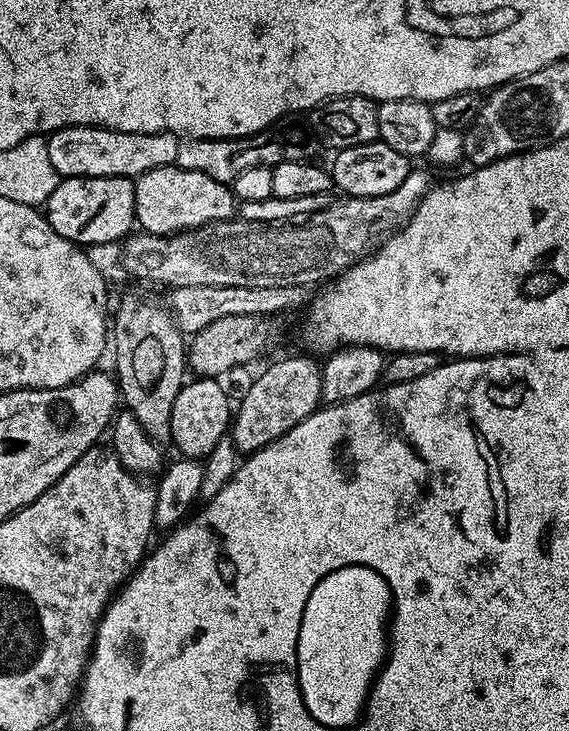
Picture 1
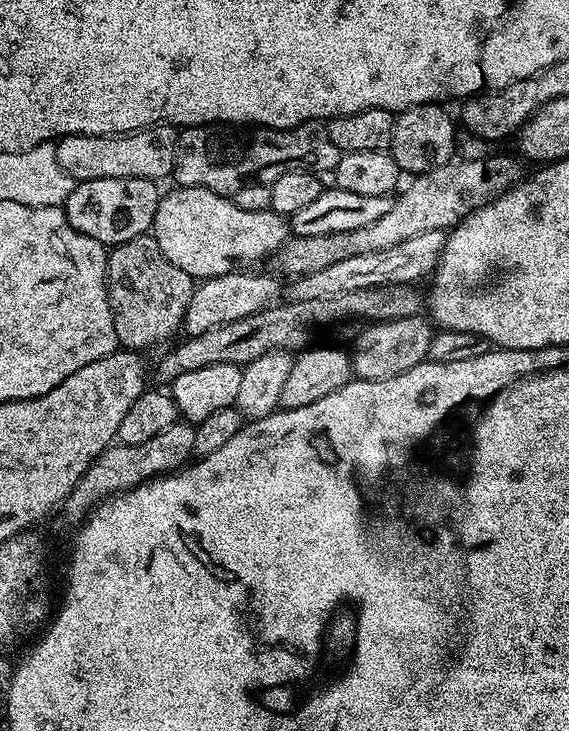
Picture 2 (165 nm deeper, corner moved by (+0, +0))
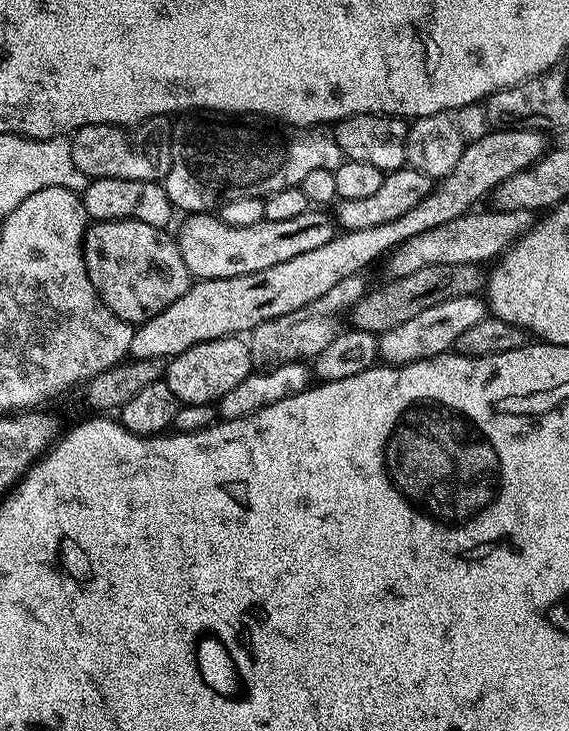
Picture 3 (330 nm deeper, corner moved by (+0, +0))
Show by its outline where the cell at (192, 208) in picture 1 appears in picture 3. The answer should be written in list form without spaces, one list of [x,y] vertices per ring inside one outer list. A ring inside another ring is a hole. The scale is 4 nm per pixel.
[[[309,210],[298,214],[298,218],[285,218],[282,222],[264,219],[254,226],[230,226],[220,220],[219,215],[207,212],[188,214],[183,217],[184,225],[178,232],[178,243],[182,262],[186,262],[189,277],[196,280],[217,280],[218,278],[234,278],[242,274],[250,274],[258,270],[266,270],[270,266],[278,266],[278,262],[290,262],[290,258],[298,258],[298,254],[306,254],[306,250],[318,250],[318,246],[326,246],[338,234],[333,217],[324,210]]]

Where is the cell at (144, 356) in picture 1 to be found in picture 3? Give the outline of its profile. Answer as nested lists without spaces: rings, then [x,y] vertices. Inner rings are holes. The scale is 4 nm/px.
[[[97,220],[84,233],[84,261],[90,282],[96,287],[104,307],[133,326],[144,324],[154,314],[162,314],[170,302],[178,302],[190,283],[188,267],[182,262],[179,243],[171,231],[155,228],[141,220]]]

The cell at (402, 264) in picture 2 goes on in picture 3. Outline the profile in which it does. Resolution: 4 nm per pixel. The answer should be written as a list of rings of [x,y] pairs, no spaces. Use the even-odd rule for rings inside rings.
[[[473,210],[467,216],[460,216],[446,226],[426,230],[410,238],[387,257],[388,268],[393,277],[414,274],[426,266],[458,266],[459,264],[479,265],[480,260],[491,261],[512,247],[514,241],[529,231],[534,216],[531,212],[480,212]]]

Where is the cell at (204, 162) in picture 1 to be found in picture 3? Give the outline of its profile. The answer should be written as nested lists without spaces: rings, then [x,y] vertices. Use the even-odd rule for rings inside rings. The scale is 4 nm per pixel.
[[[192,110],[181,116],[184,117],[182,117],[180,121],[177,119],[172,126],[172,161],[170,162],[170,170],[164,176],[162,183],[166,190],[166,194],[170,198],[173,209],[180,211],[181,208],[181,213],[184,214],[195,214],[198,212],[211,213],[225,198],[234,196],[258,196],[263,198],[270,192],[295,188],[302,182],[302,178],[306,178],[306,174],[310,174],[314,170],[330,170],[331,172],[335,172],[336,167],[339,164],[343,164],[346,159],[336,141],[335,131],[329,130],[324,126],[279,124],[269,117],[259,116],[256,112],[237,114],[234,112],[225,112],[223,110]]]

